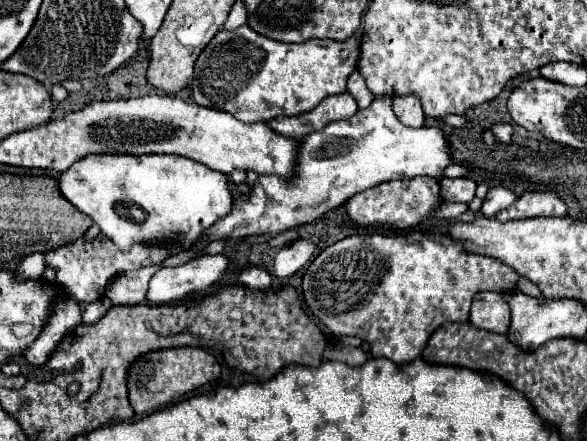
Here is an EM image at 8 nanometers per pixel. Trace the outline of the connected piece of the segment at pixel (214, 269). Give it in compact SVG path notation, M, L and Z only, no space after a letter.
M222 254L196 256L190 262L174 268L160 268L148 284L146 300L150 304L170 304L184 300L192 292L204 292L214 286L228 268L228 260Z

